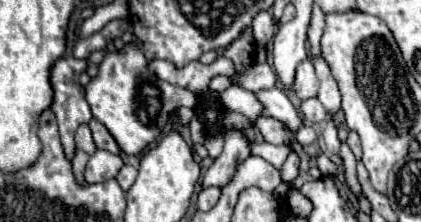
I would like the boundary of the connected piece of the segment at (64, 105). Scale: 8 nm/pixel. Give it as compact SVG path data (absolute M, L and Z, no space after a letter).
M72 56L56 60L50 68L50 84L54 90L54 100L50 108L56 114L62 146L68 158L72 158L76 150L74 144L76 128L92 120L90 106L78 84L78 76L84 70L86 70L86 60L76 60Z

